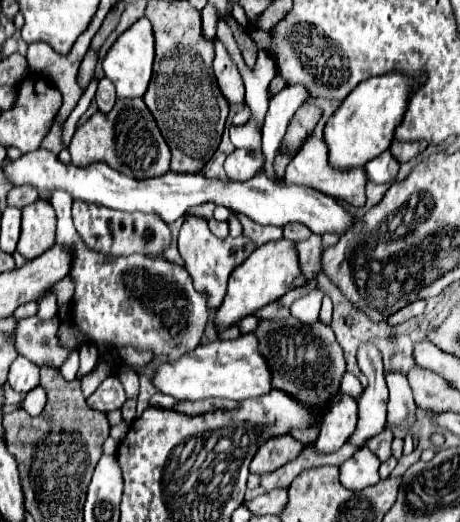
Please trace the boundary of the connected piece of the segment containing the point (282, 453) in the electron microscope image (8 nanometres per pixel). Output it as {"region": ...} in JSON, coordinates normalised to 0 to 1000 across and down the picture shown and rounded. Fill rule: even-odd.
{"region":[[[630,831],[587,839],[583,847],[574,847],[561,858],[561,866],[543,889],[543,904],[561,908],[561,912],[596,904],[596,900],[613,897],[622,885],[635,885],[652,866],[657,866],[657,851],[648,851],[639,839],[630,839]]]}

